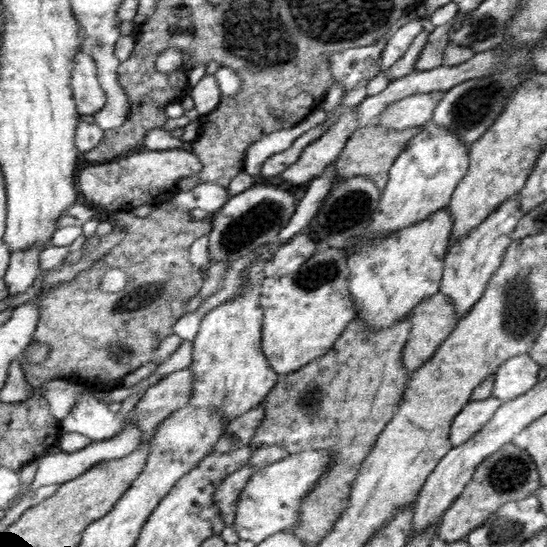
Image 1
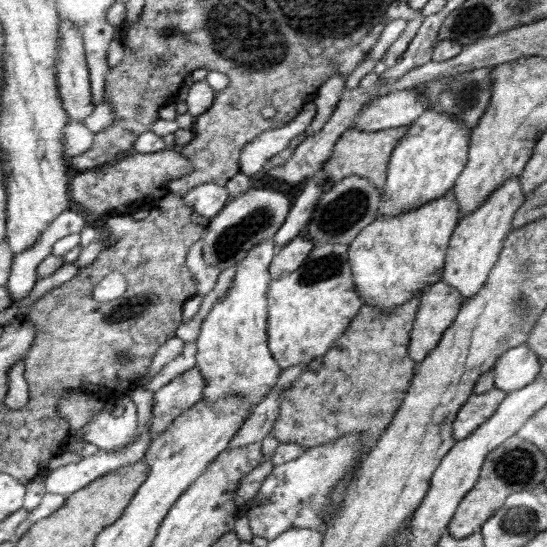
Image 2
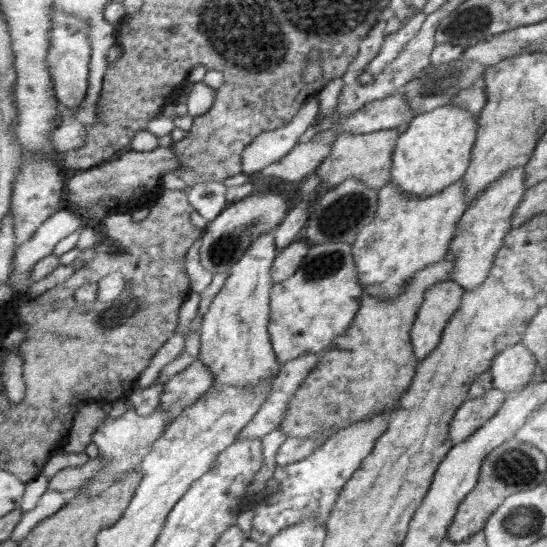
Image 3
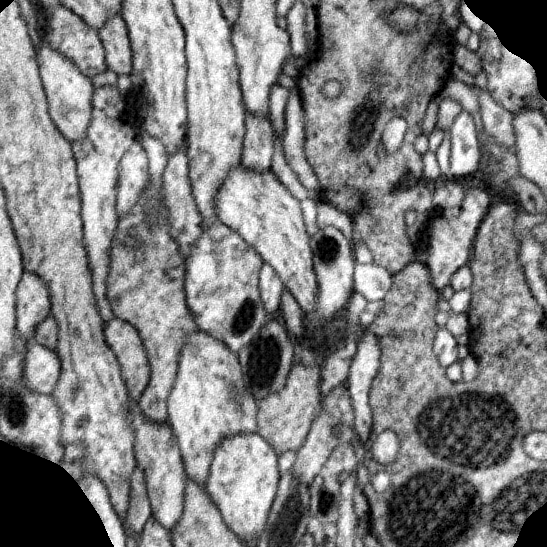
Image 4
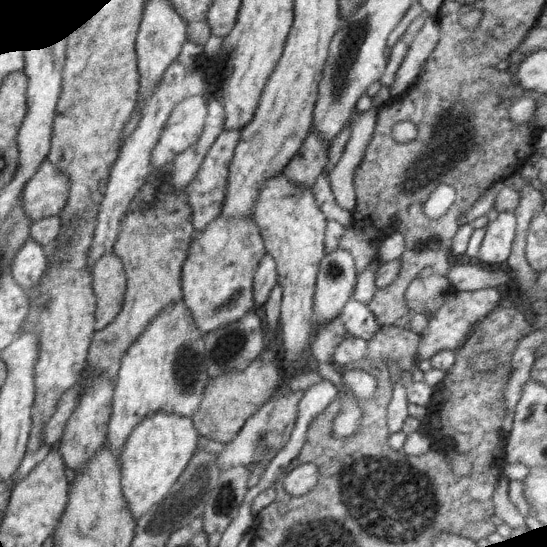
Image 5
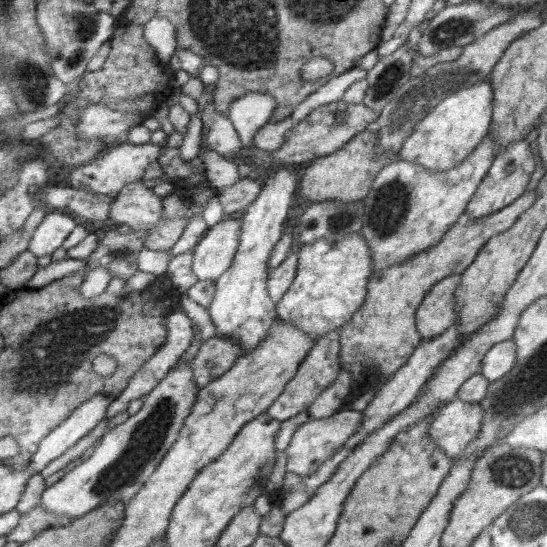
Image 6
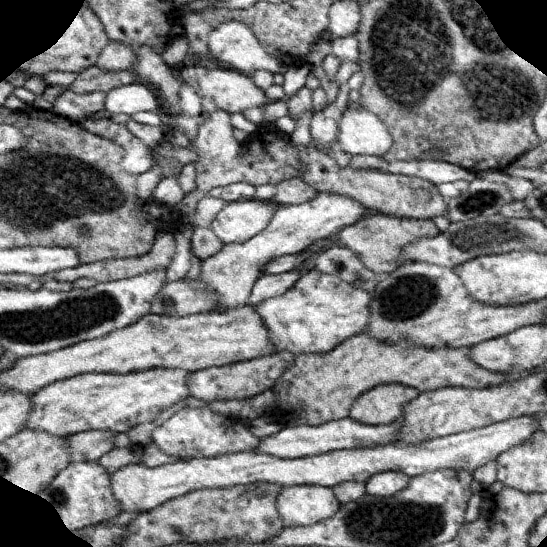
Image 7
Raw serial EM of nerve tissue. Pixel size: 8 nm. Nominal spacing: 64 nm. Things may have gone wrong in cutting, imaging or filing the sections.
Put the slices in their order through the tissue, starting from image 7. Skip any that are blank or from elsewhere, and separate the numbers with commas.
7, 6, 5, 4, 3, 2, 1

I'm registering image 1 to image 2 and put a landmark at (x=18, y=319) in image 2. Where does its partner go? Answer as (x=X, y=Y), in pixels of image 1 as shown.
(x=16, y=309)

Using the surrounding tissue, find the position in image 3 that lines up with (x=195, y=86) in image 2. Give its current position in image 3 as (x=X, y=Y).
(x=195, y=86)

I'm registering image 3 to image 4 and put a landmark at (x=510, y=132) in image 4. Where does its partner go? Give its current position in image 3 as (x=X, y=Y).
(x=5, y=212)

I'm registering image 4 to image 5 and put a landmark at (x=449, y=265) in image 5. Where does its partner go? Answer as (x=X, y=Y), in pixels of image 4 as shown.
(x=429, y=191)

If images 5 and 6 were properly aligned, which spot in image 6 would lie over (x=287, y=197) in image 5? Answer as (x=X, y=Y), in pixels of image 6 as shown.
(x=236, y=342)

